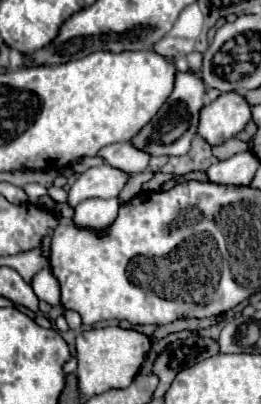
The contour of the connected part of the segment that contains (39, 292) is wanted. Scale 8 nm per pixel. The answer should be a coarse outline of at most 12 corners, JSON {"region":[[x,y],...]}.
{"region":[[42,268],[32,288],[50,306],[60,304],[60,286],[50,268]]}

